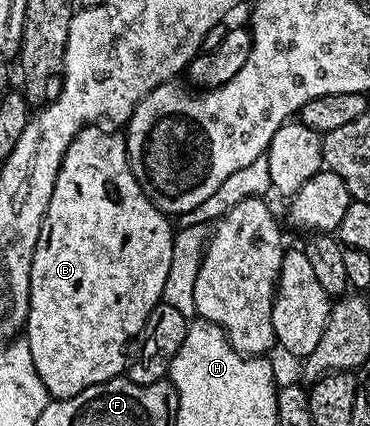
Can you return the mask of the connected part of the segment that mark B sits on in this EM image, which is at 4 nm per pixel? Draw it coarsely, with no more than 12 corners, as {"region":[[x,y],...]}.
{"region":[[121,134],[68,145],[24,338],[56,399],[127,370],[175,232]]}

